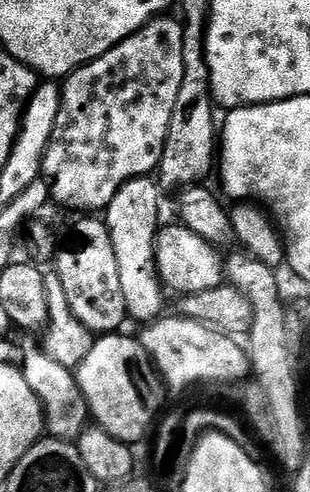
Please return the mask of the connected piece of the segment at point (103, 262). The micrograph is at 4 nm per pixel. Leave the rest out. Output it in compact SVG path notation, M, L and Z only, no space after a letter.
M84 216L72 230L72 239L54 254L56 275L66 288L66 300L74 316L91 330L93 335L103 336L121 329L128 318L126 296L122 296L122 280L118 280L118 259L114 256L114 244L110 240L107 221L96 216Z

